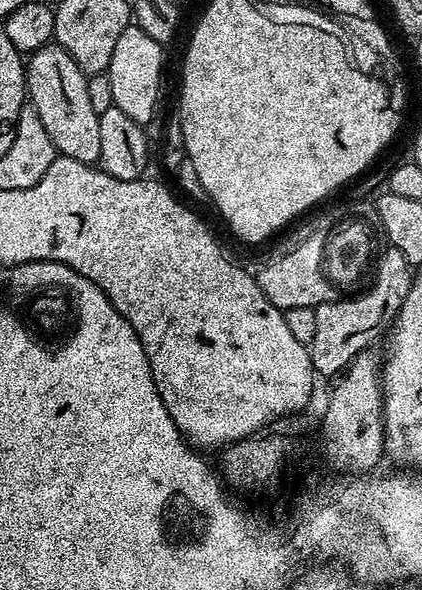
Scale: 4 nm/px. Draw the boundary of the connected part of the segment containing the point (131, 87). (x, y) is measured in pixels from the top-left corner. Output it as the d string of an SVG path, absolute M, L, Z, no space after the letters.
M137 24L124 28L124 32L120 32L120 37L116 40L116 48L112 48L108 73L114 106L120 108L120 112L132 116L132 120L143 124L149 124L158 110L158 93L162 90L162 50L164 50L163 43L152 40L152 36L148 36L148 32L144 32Z

